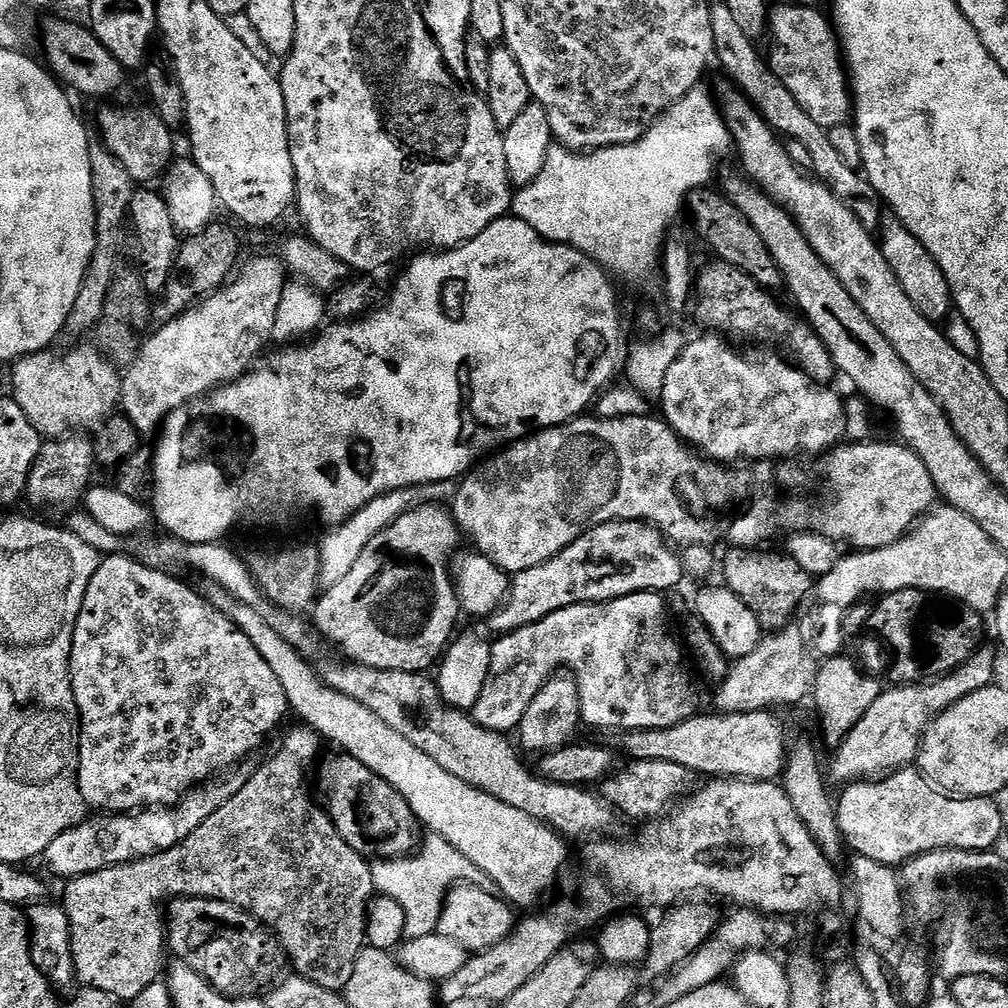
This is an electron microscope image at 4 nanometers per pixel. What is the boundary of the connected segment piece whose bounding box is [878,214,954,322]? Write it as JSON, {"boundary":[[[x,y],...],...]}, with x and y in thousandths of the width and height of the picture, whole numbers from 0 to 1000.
{"boundary":[[[881,212],[874,217],[871,227],[871,241],[879,260],[883,260],[883,268],[887,268],[887,276],[891,276],[895,288],[899,288],[899,296],[911,304],[911,312],[926,319],[934,319],[945,309],[944,289],[938,280],[938,272],[935,272],[935,264],[927,260],[923,248],[899,228],[891,215]]]}

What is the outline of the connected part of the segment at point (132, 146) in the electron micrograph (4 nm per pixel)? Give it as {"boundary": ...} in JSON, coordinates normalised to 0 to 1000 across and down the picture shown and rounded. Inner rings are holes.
{"boundary":[[[150,106],[143,107],[103,107],[95,115],[95,123],[99,126],[98,138],[103,144],[125,165],[125,173],[139,185],[147,185],[150,179],[158,180],[163,172],[171,166],[173,154],[171,155],[172,128],[157,117],[157,113]]]}

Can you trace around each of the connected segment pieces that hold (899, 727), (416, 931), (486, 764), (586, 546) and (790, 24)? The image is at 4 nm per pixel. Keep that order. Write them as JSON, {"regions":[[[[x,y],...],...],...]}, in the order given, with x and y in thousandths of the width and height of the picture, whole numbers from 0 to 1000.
{"regions":[[[[973,641],[968,644],[968,648],[955,661],[946,667],[940,667],[938,671],[931,671],[911,679],[893,679],[888,681],[889,683],[878,682],[867,696],[867,700],[863,700],[863,704],[859,704],[859,708],[855,708],[851,720],[847,720],[847,724],[843,724],[840,732],[833,738],[832,742],[828,743],[826,750],[829,751],[825,754],[826,772],[833,777],[833,780],[840,780],[850,774],[876,772],[882,766],[902,761],[912,751],[913,735],[917,733],[918,724],[924,720],[929,711],[935,709],[939,702],[946,700],[954,692],[958,692],[962,688],[970,688],[970,685],[975,683],[985,682],[984,674],[986,673],[988,649],[989,644],[987,642]]],[[[430,828],[420,834],[416,843],[404,849],[391,853],[374,852],[369,857],[369,870],[376,888],[385,889],[395,895],[395,899],[399,899],[402,907],[401,928],[407,933],[423,931],[433,925],[440,893],[449,881],[461,875],[471,881],[484,881],[486,877],[484,869],[474,859],[470,859],[462,847],[450,843],[442,831]]],[[[348,657],[329,659],[319,674],[335,688],[351,692],[379,712],[388,723],[395,725],[404,735],[409,736],[438,760],[438,764],[458,772],[466,780],[526,808],[531,813],[539,813],[544,820],[561,831],[566,829],[583,829],[582,831],[599,831],[611,821],[613,807],[606,802],[598,789],[589,787],[582,781],[566,782],[557,778],[548,778],[539,770],[528,766],[516,755],[517,747],[513,739],[504,735],[498,726],[482,724],[474,720],[463,705],[448,702],[436,687],[436,678],[422,668],[388,667],[359,661]]],[[[610,516],[594,520],[574,532],[550,554],[538,558],[538,562],[526,562],[526,565],[511,568],[507,572],[507,583],[501,590],[499,599],[486,612],[488,623],[492,629],[509,627],[518,621],[526,621],[562,601],[600,599],[602,595],[612,595],[630,587],[663,589],[666,583],[673,582],[681,575],[676,549],[666,543],[670,544],[654,524],[637,516]]],[[[774,4],[764,12],[764,36],[765,32],[766,40],[770,43],[770,52],[761,53],[762,65],[774,78],[776,85],[780,85],[784,93],[788,93],[792,105],[796,105],[796,109],[800,109],[800,113],[804,113],[804,117],[808,117],[808,121],[812,121],[812,125],[819,129],[842,122],[847,111],[847,100],[839,61],[826,21],[822,17],[820,20],[812,9],[801,8],[798,4]]]]}

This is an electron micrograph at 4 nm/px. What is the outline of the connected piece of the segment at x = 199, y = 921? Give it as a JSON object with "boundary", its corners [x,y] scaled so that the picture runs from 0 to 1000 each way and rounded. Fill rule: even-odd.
{"boundary":[[[199,889],[172,892],[165,901],[165,940],[170,947],[171,944],[175,947],[178,955],[195,964],[209,980],[231,990],[257,989],[281,962],[282,956],[284,960],[282,939],[270,922],[247,905],[241,905],[237,897],[223,893]]]}

